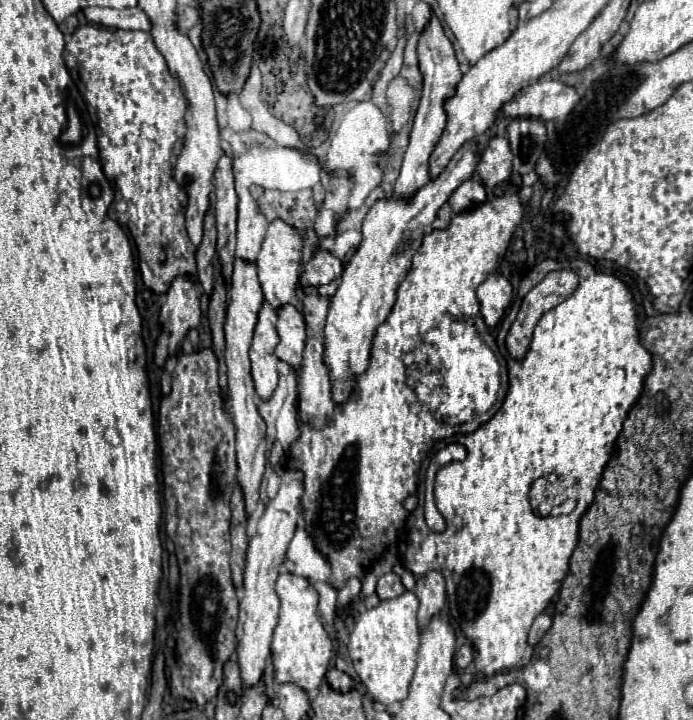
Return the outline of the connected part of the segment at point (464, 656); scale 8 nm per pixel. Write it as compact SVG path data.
M464 643L464 645L456 651L456 655L454 655L454 663L456 663L456 667L458 667L458 669L464 669L464 667L472 661L472 657L474 657L472 645Z

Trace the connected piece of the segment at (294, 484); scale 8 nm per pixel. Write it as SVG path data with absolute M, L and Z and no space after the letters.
M286 471L282 475L278 495L266 505L266 511L258 521L258 531L248 543L246 569L244 569L244 597L240 601L240 619L236 627L236 637L238 637L236 651L238 651L238 665L240 665L240 677L242 677L244 687L254 687L260 683L266 657L270 655L272 629L278 623L278 607L280 607L280 599L274 591L274 585L278 577L278 567L282 565L288 543L296 531L296 519L302 513L300 509L302 493L304 493L302 473Z

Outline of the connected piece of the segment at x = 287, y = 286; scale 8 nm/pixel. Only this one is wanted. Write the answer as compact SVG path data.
M280 219L272 221L268 231L266 231L264 245L260 249L260 257L258 257L256 265L258 265L258 279L260 279L260 285L262 285L264 297L274 309L280 309L286 303L292 303L292 299L296 295L298 277L300 277L300 259L302 259L300 231L286 225Z

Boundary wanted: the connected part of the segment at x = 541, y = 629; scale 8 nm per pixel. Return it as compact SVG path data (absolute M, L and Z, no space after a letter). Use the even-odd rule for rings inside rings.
M540 613L540 615L536 617L536 621L532 623L528 643L530 643L530 645L538 645L540 639L542 639L542 635L550 629L550 625L552 625L552 617L550 617L548 613Z

